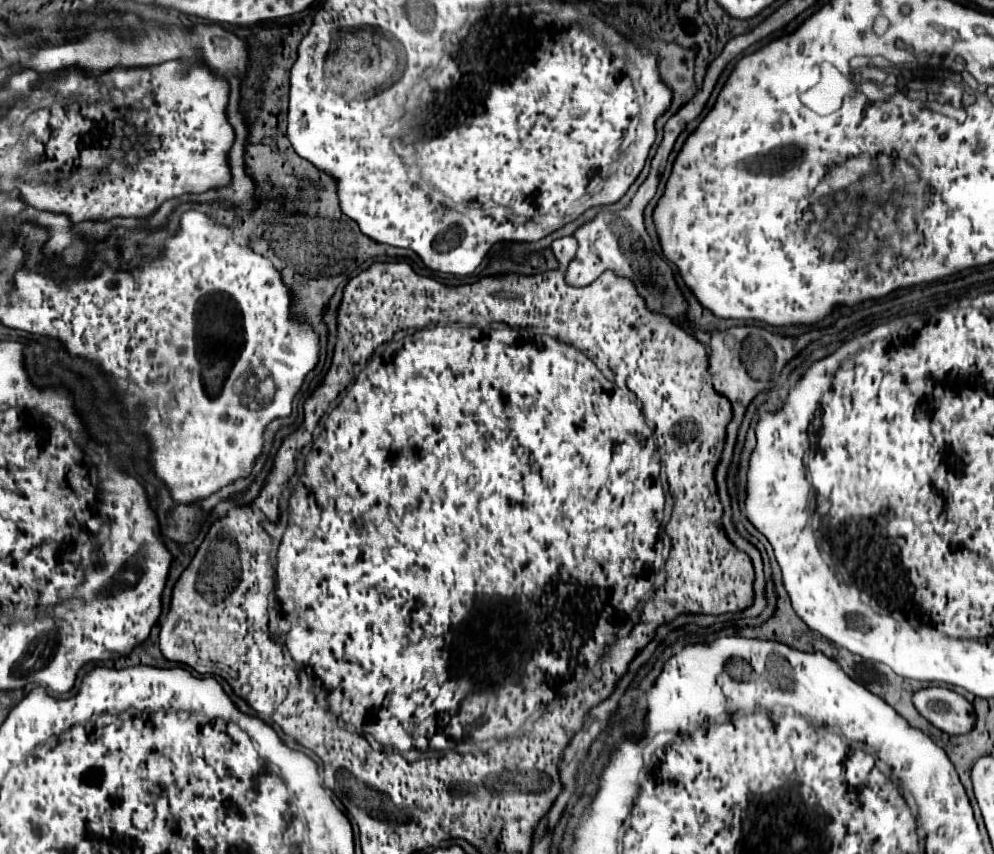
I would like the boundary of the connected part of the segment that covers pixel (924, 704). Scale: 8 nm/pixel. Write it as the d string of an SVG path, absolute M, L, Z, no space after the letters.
M921 689L913 695L913 703L929 723L949 735L965 735L975 729L977 715L973 703L951 689Z

